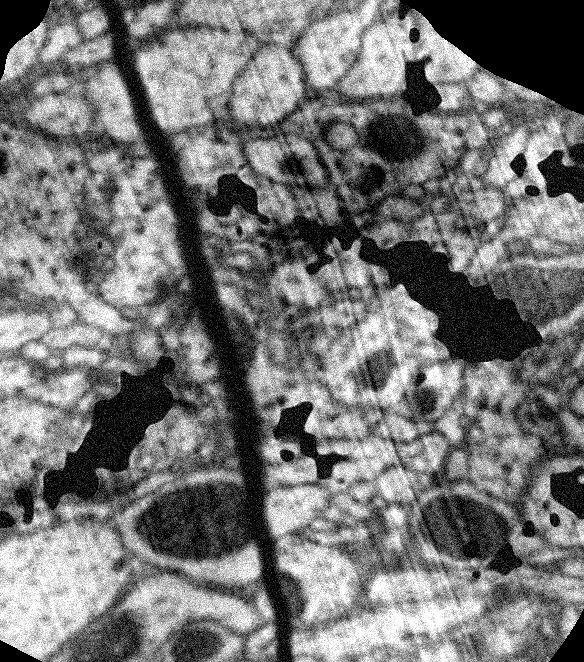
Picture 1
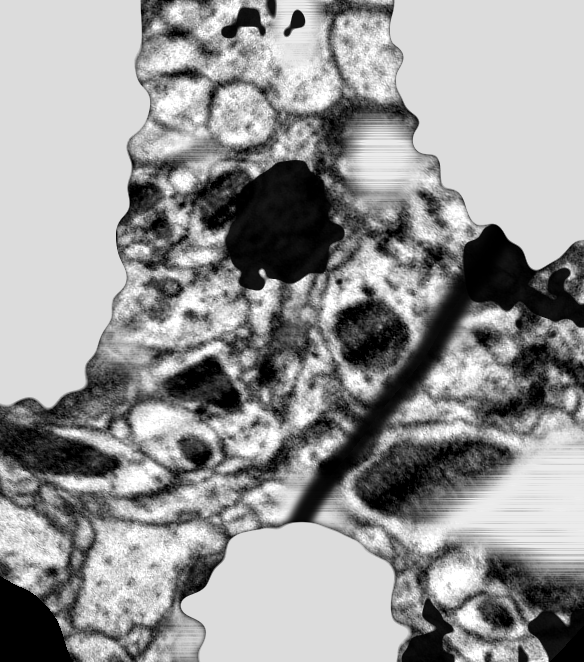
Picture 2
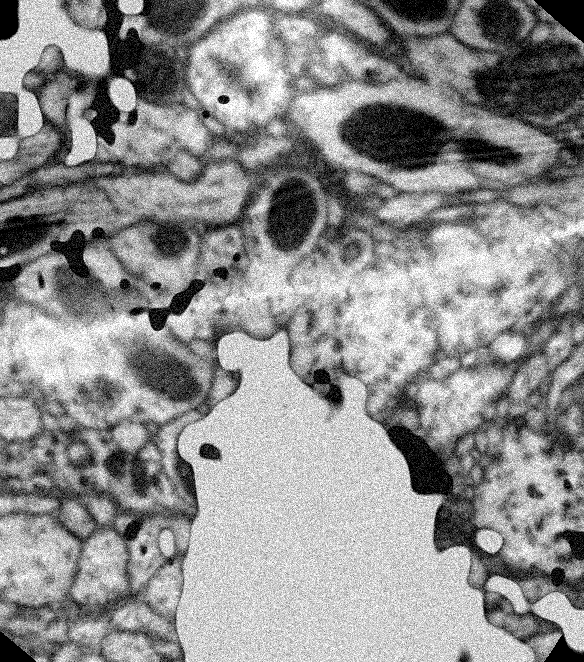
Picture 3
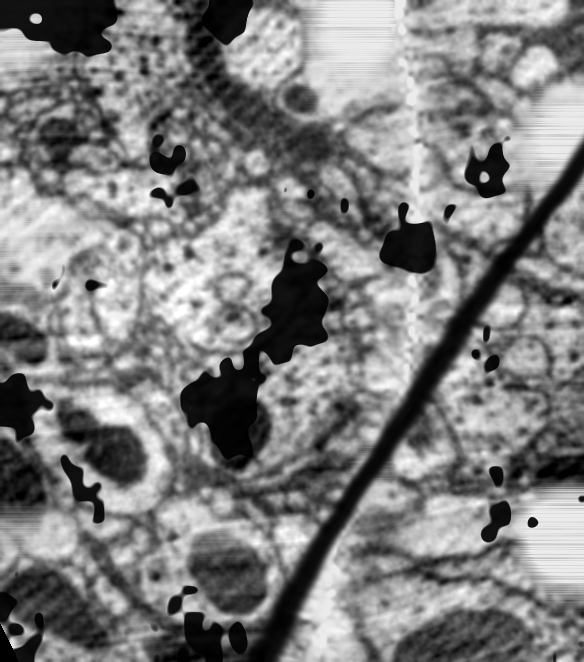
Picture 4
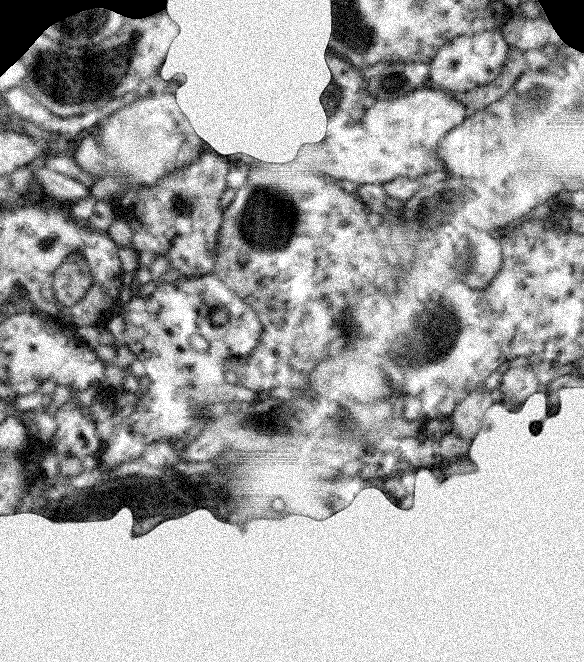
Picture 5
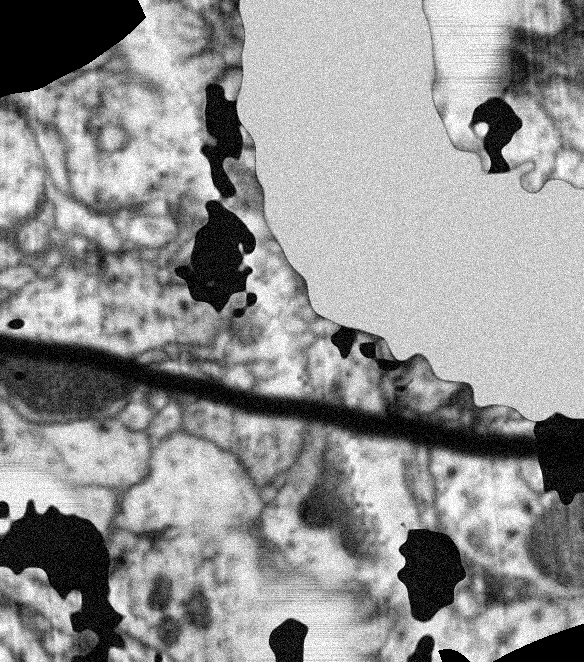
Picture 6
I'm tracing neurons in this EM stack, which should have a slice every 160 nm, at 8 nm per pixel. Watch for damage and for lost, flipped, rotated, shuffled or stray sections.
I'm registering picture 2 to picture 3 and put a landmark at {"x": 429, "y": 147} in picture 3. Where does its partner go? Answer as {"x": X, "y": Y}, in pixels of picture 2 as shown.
{"x": 421, "y": 484}

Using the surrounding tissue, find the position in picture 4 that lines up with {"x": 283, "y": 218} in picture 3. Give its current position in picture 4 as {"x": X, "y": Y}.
{"x": 255, "y": 436}

